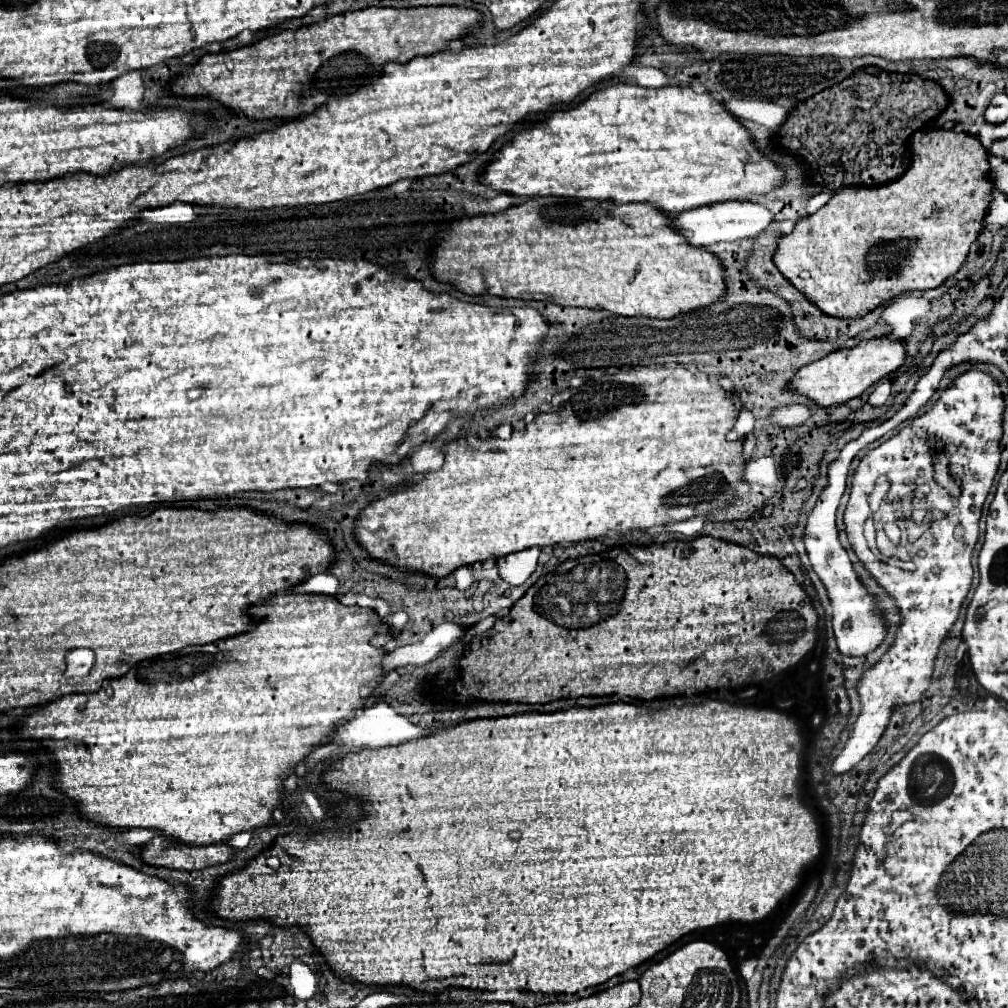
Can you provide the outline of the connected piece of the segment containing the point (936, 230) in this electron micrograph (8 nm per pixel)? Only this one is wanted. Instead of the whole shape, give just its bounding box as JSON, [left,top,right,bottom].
[773,129,993,317]

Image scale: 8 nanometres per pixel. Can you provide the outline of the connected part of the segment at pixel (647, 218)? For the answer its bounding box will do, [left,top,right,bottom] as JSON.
[431,197,725,319]

